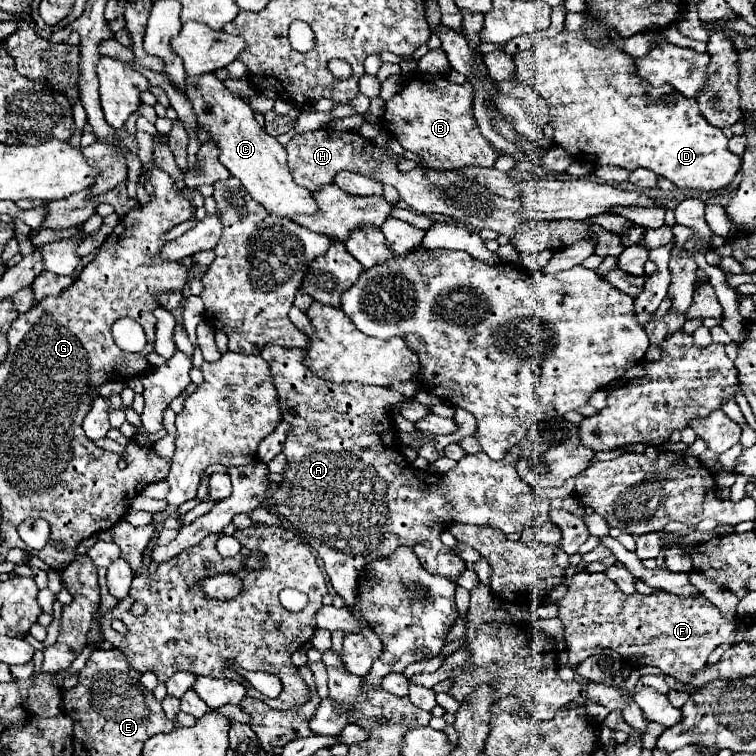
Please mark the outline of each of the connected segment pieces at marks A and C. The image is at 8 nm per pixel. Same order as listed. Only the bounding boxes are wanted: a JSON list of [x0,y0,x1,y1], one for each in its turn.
[[261,345,537,605],[185,73,317,217]]

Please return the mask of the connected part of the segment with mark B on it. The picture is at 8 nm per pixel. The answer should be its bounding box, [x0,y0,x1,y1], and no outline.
[381,75,501,169]

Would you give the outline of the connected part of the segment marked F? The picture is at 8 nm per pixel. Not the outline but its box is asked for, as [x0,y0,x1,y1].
[557,573,745,679]

